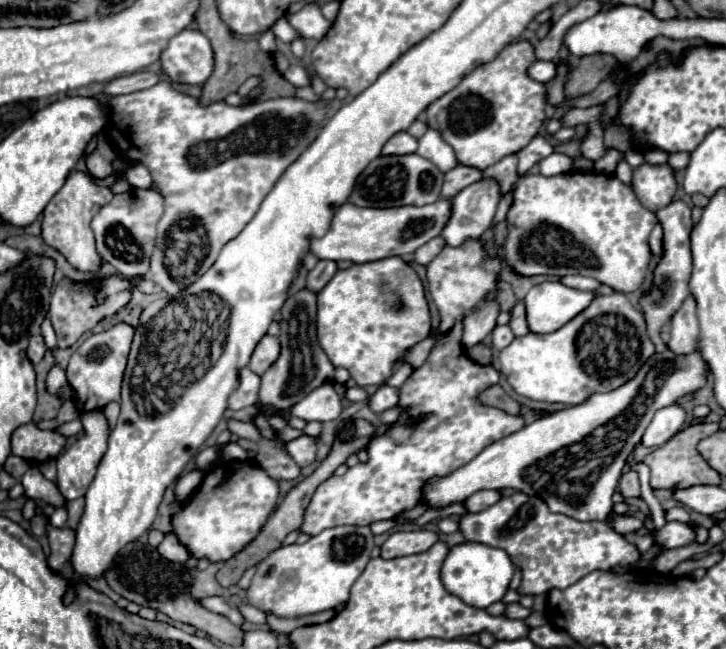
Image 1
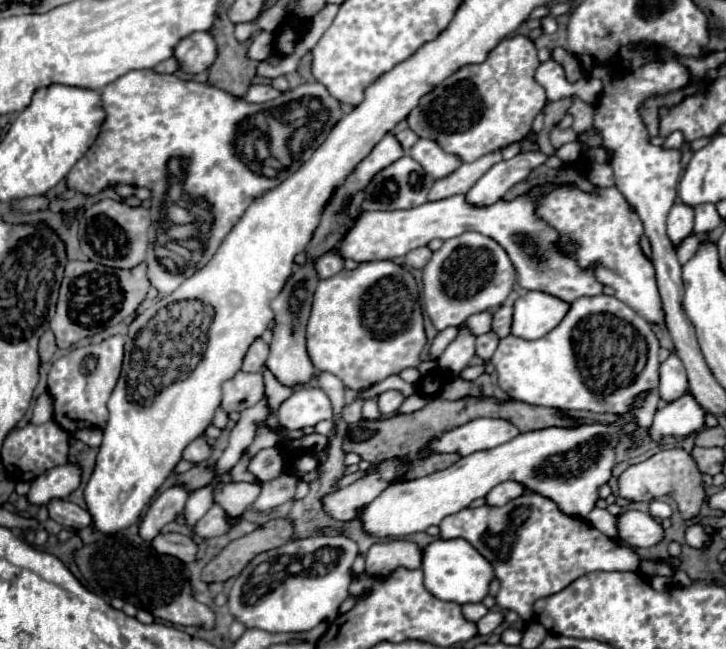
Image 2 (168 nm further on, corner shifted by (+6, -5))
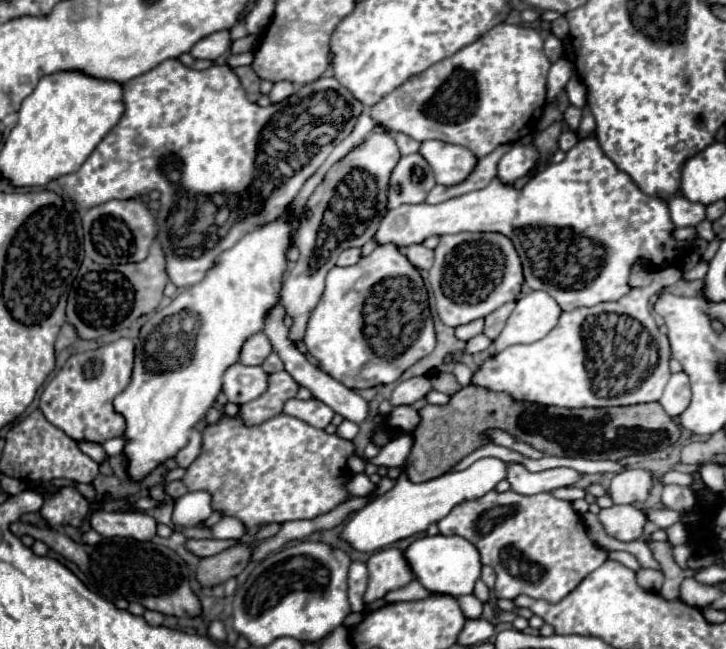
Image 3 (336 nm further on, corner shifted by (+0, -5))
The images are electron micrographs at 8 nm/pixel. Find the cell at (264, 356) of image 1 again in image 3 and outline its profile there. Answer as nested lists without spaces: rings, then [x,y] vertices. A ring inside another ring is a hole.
[[[260,331],[248,337],[240,349],[240,363],[244,365],[262,365],[262,361],[272,353],[272,345],[268,337]]]

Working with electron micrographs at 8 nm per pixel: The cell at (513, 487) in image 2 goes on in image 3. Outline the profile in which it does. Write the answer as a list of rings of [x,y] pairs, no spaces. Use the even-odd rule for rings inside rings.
[[[506,463],[508,465],[508,481],[512,483],[512,491],[520,495],[536,495],[544,491],[552,491],[556,487],[570,487],[582,479],[582,473],[568,467],[556,467],[540,473],[530,473],[522,463]]]

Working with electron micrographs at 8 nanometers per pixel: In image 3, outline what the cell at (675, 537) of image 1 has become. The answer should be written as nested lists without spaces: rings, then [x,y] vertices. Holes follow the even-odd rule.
[[[612,505],[608,509],[600,509],[598,519],[610,537],[626,543],[640,539],[646,523],[646,515],[634,505]]]

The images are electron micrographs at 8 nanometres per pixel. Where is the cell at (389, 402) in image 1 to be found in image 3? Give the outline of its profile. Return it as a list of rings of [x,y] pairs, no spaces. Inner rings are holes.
[[[422,375],[422,377],[412,377],[412,379],[408,379],[408,381],[398,383],[398,387],[394,389],[394,393],[392,393],[392,397],[390,397],[390,403],[392,403],[394,407],[398,407],[398,405],[412,405],[412,403],[416,403],[418,399],[426,397],[426,393],[428,393],[430,389],[432,389],[430,377],[426,377],[426,375]]]

